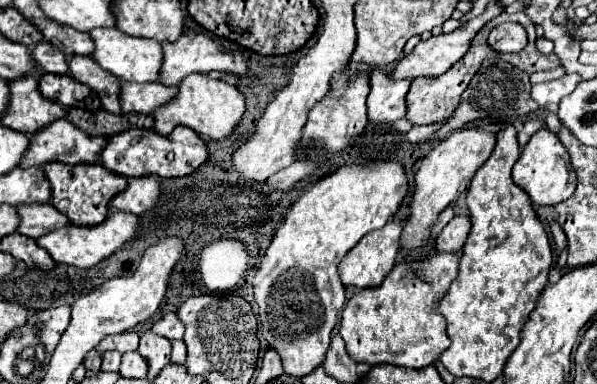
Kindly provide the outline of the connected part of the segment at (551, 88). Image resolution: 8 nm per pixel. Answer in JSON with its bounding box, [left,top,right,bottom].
[531,74,581,108]

